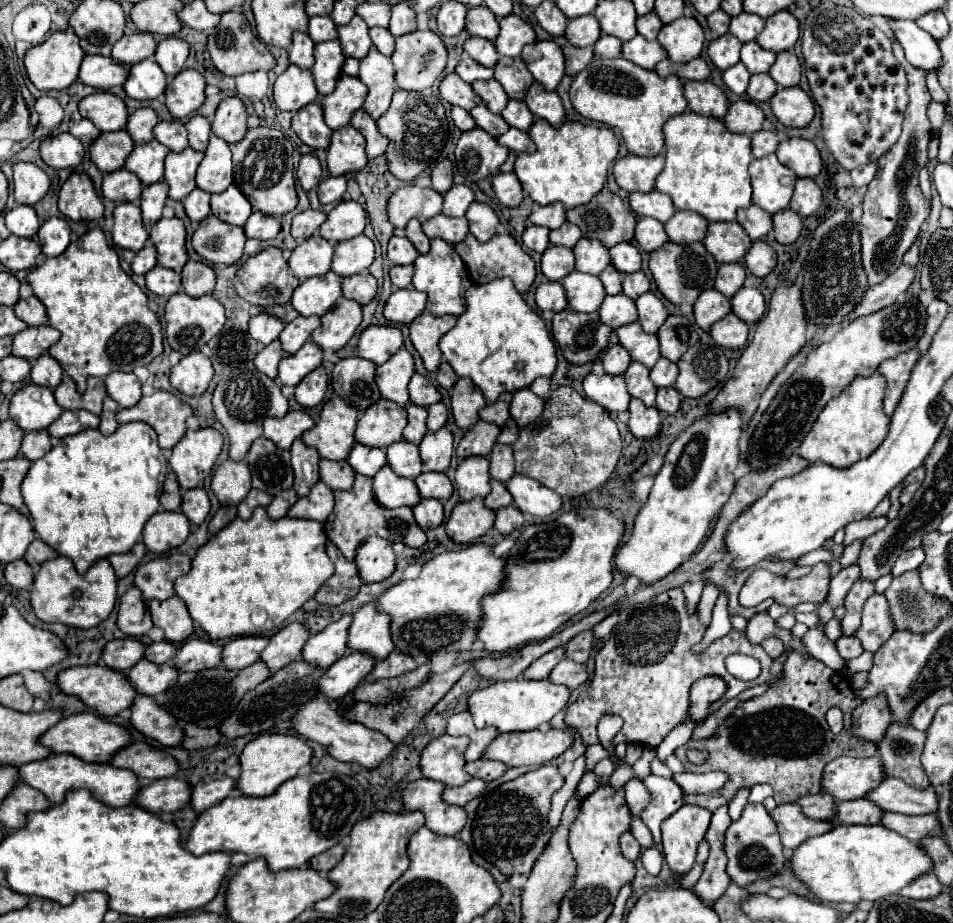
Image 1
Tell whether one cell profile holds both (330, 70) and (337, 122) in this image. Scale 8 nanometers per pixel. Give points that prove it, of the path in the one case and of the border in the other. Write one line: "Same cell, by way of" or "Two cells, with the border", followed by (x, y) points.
Two cells, with the border (320, 97), (333, 93), (334, 89), (336, 88), (338, 79), (341, 77), (341, 74), (343, 74)

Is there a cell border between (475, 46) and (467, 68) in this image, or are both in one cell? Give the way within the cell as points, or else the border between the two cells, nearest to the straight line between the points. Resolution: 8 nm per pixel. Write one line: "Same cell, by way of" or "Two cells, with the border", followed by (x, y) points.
Two cells, with the border (465, 55), (470, 56), (472, 59), (474, 59), (474, 61), (480, 63), (480, 65), (484, 65), (484, 67), (493, 68)

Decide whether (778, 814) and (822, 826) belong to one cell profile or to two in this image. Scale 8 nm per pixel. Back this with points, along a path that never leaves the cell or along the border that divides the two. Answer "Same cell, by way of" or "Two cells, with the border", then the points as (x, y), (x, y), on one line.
Same cell, by way of (795, 826)

